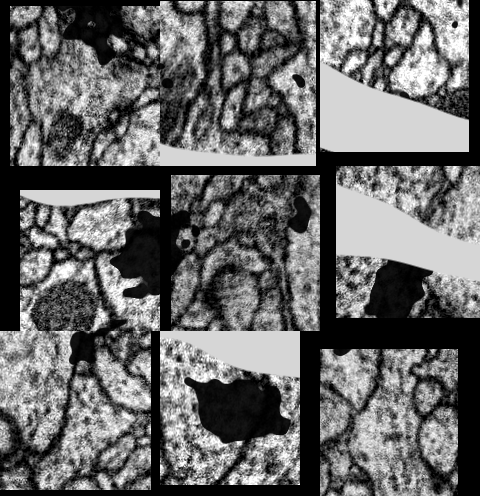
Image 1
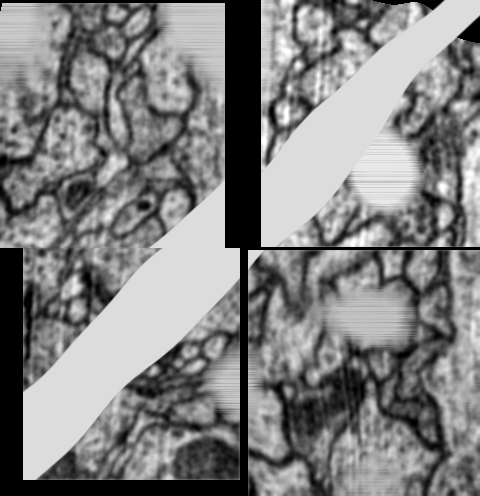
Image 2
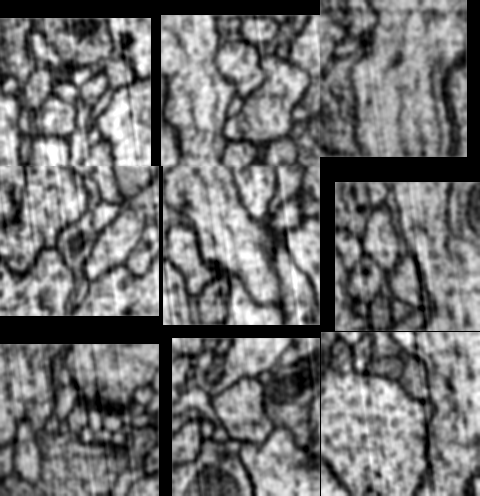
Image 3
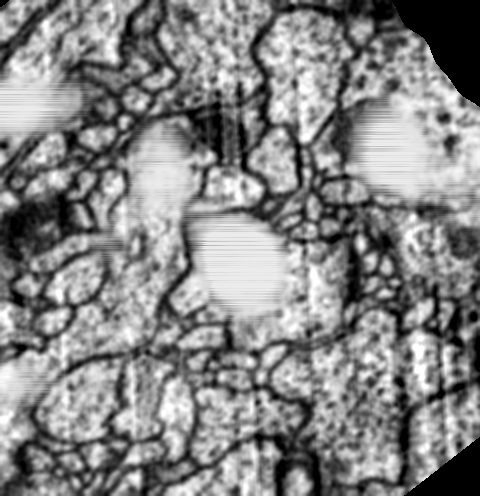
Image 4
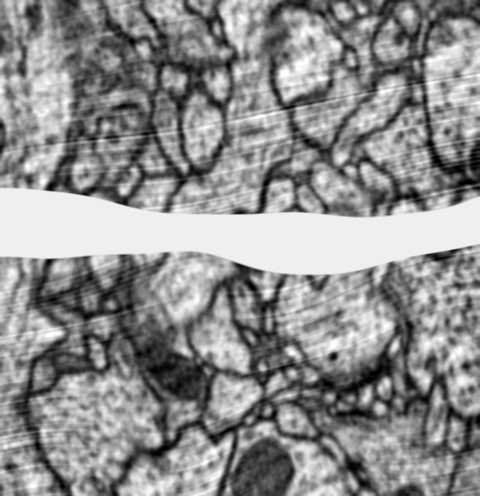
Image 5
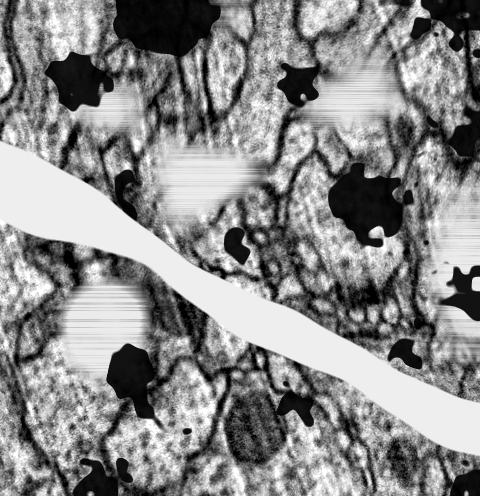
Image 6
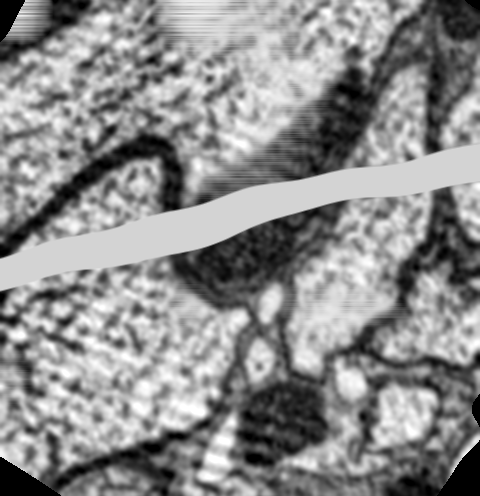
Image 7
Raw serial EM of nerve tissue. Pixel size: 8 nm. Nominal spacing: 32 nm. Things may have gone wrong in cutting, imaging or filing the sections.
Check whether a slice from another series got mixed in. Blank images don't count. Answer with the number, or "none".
7

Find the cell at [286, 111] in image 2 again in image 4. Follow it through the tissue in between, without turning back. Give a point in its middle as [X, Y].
[47, 322]

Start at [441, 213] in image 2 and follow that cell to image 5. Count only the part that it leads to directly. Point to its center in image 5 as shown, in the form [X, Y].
[88, 126]

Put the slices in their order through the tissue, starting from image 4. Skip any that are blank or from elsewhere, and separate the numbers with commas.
4, 1, 5, 6, 3, 2

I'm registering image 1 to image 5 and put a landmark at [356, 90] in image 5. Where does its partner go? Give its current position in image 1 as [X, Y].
[142, 367]

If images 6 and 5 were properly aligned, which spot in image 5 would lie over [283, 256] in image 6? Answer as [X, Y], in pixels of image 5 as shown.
[271, 358]

